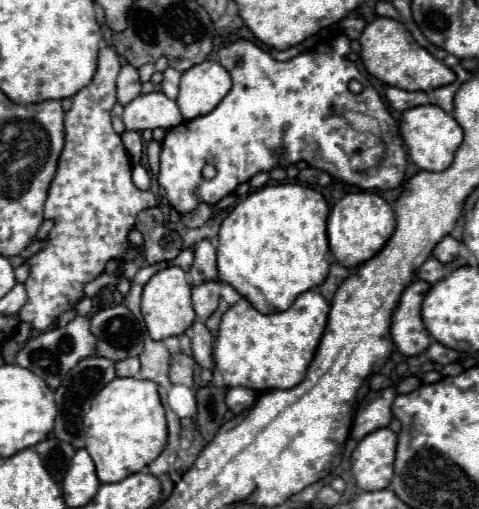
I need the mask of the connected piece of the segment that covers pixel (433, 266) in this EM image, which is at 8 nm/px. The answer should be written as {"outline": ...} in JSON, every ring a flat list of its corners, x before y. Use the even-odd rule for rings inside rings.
{"outline":[[429,258,419,270,417,270,417,278,425,280,429,284,435,284,439,278,443,276,443,264,435,258]]}

